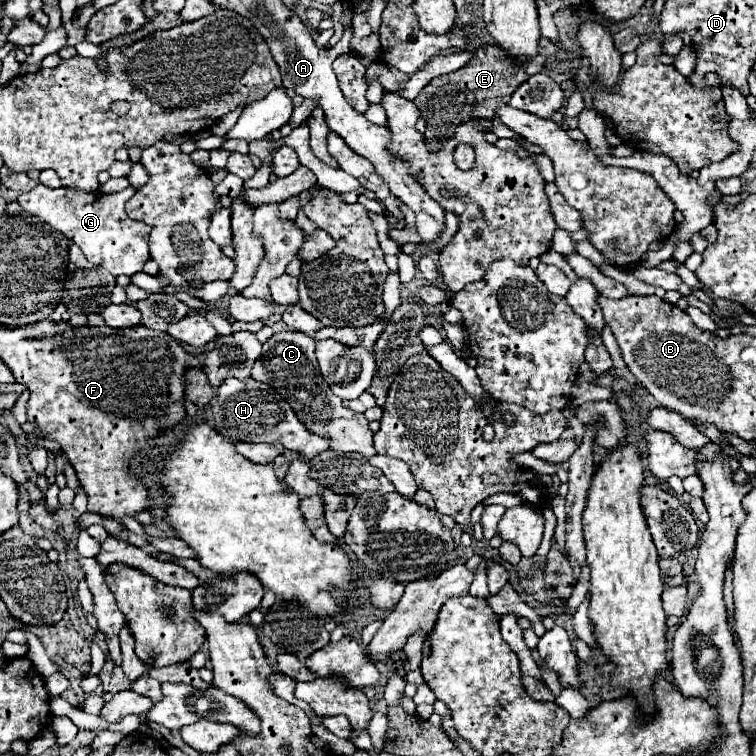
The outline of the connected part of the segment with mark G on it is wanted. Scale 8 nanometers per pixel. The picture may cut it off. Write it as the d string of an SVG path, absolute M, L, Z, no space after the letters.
M36 185L32 191L26 191L18 197L18 203L22 209L34 217L38 217L42 223L50 225L52 229L66 235L72 243L76 243L84 257L110 271L112 275L134 275L142 271L142 265L148 261L148 233L150 227L132 221L126 211L124 203L134 195L134 187L128 187L120 193L104 195L104 193L86 193L76 189L50 189L46 185Z

